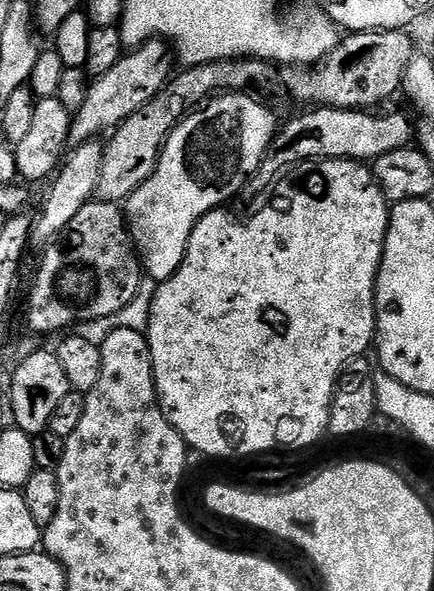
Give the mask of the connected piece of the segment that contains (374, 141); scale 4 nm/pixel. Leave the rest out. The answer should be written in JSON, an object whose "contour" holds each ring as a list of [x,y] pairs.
{"contour":[[[333,106],[308,108],[300,113],[304,114],[290,119],[285,126],[283,123],[277,129],[263,162],[248,179],[246,194],[250,197],[256,198],[268,189],[271,191],[301,162],[317,158],[349,158],[351,162],[368,164],[378,156],[386,156],[386,152],[409,145],[414,138],[414,122],[404,114],[376,114],[368,110],[343,110]]]}

